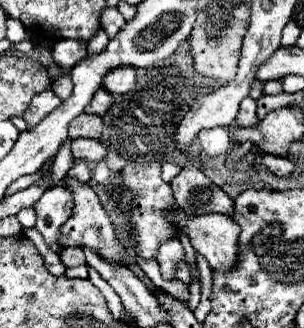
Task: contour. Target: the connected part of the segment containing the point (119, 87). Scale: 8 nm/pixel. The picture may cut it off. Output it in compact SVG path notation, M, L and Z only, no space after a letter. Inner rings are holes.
M112 69L108 77L104 77L104 87L110 93L128 93L136 85L136 69Z

